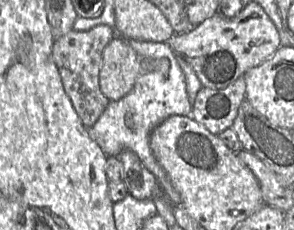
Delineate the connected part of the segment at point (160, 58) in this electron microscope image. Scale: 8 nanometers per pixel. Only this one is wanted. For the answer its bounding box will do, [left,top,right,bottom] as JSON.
[87,39,193,205]

